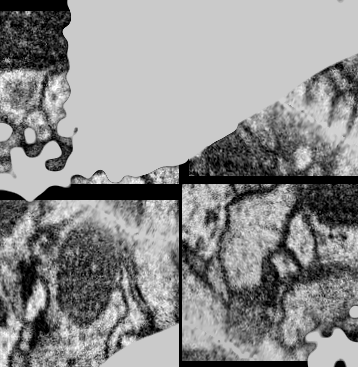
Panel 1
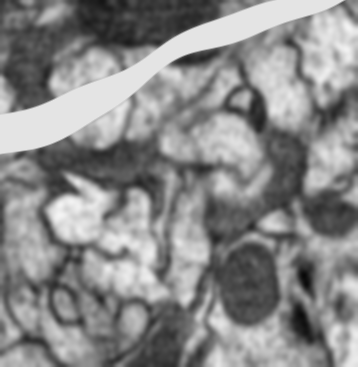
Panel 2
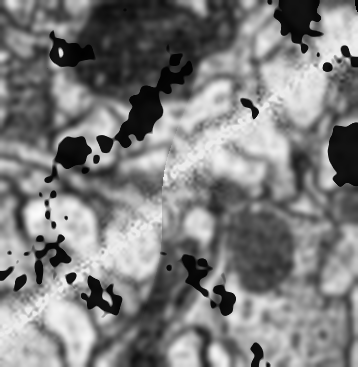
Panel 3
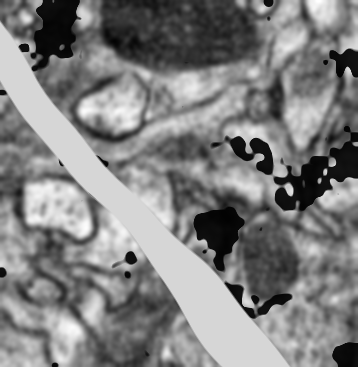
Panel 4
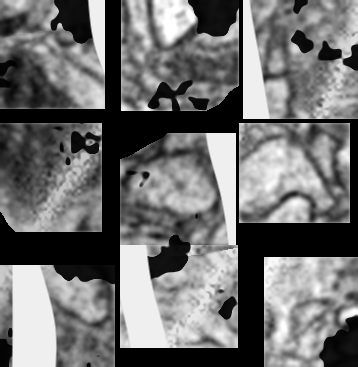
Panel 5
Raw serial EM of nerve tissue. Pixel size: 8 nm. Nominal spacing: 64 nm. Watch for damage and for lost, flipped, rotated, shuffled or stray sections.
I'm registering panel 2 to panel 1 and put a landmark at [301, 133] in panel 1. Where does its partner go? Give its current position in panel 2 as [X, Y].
[88, 345]

